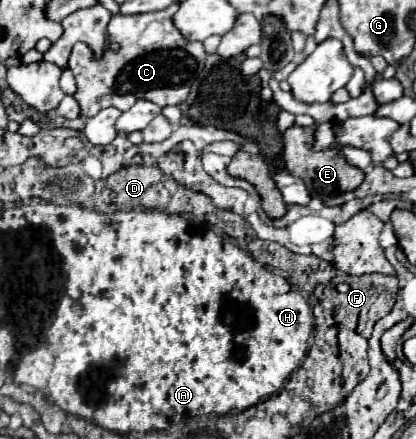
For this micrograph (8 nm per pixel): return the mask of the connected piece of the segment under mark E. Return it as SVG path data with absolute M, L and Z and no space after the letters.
M316 123L310 125L310 127L290 127L288 131L284 131L284 163L286 163L286 171L300 177L306 187L308 187L308 193L312 197L318 197L322 201L330 199L330 197L336 197L340 193L346 193L346 191L352 191L356 189L362 181L364 181L364 173L356 167L350 167L346 163L346 159L340 155L338 149L326 149L326 151L314 151L312 145L314 145L314 133L316 133Z

